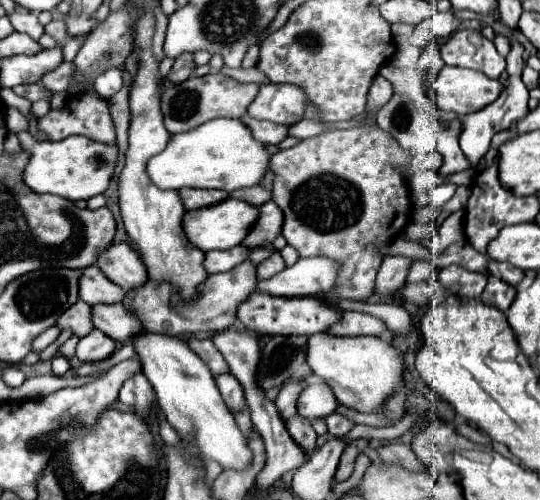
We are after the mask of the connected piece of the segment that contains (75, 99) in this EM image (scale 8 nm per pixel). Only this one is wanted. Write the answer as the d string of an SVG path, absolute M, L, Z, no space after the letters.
M79 93L69 95L67 101L69 103L61 109L49 111L43 119L39 119L39 129L47 133L51 141L61 141L67 135L85 135L89 139L99 139L101 143L115 141L115 125L103 99Z

